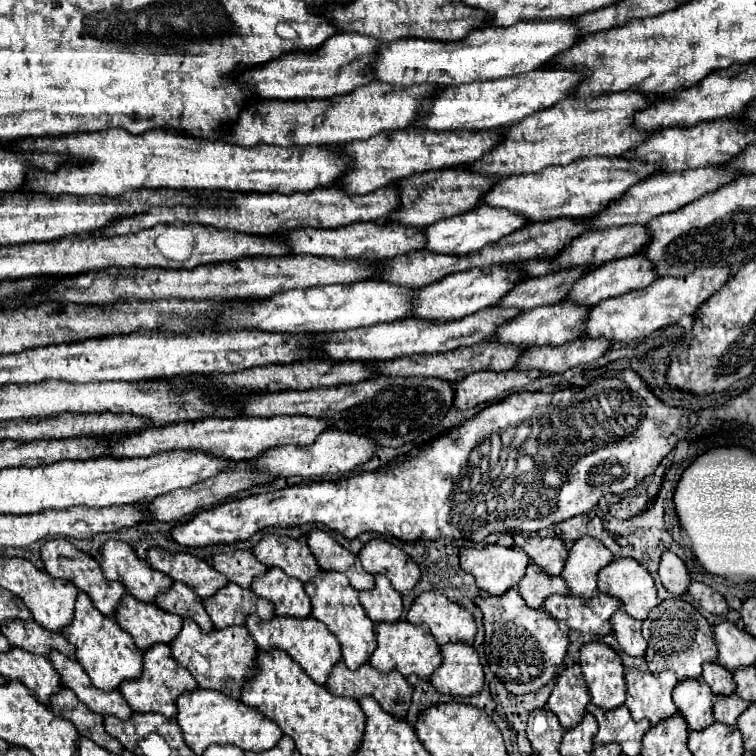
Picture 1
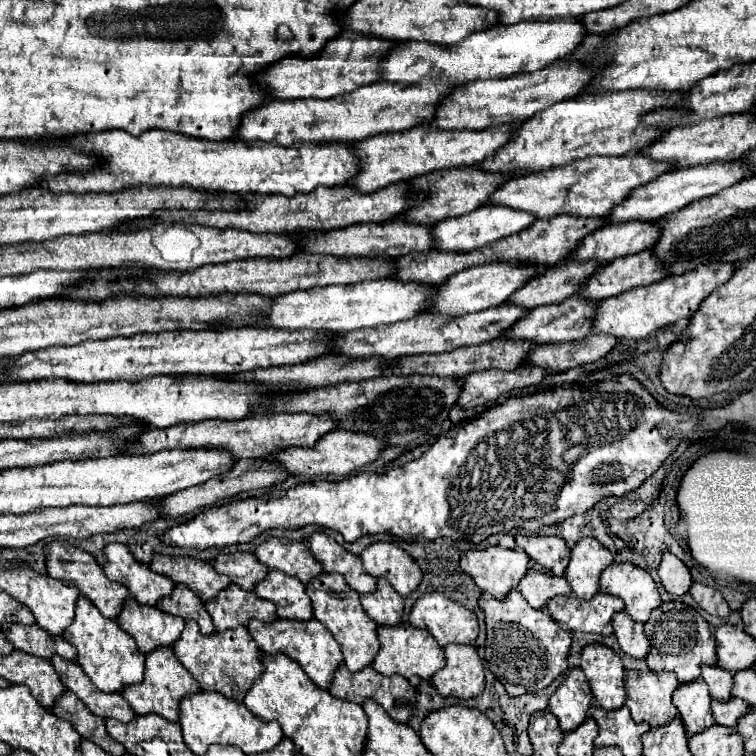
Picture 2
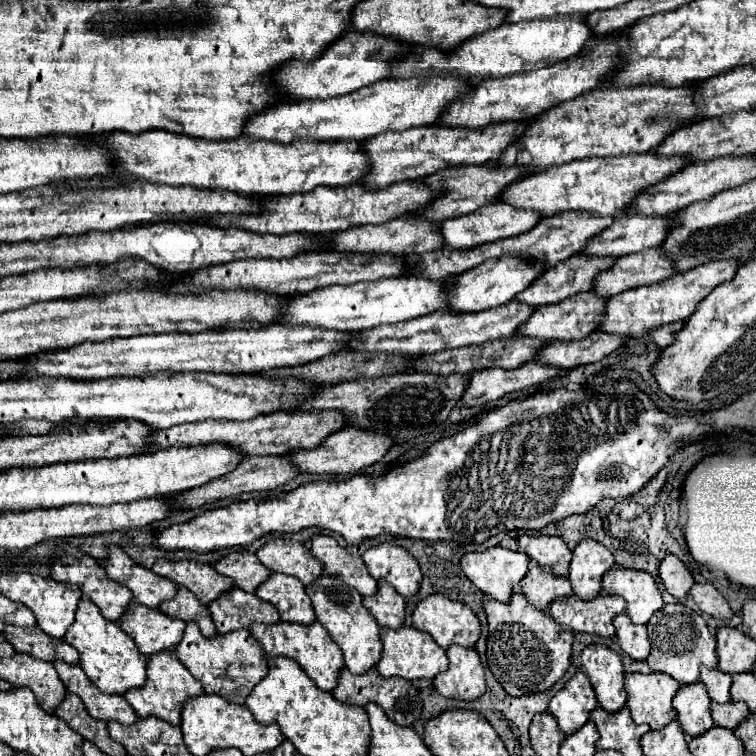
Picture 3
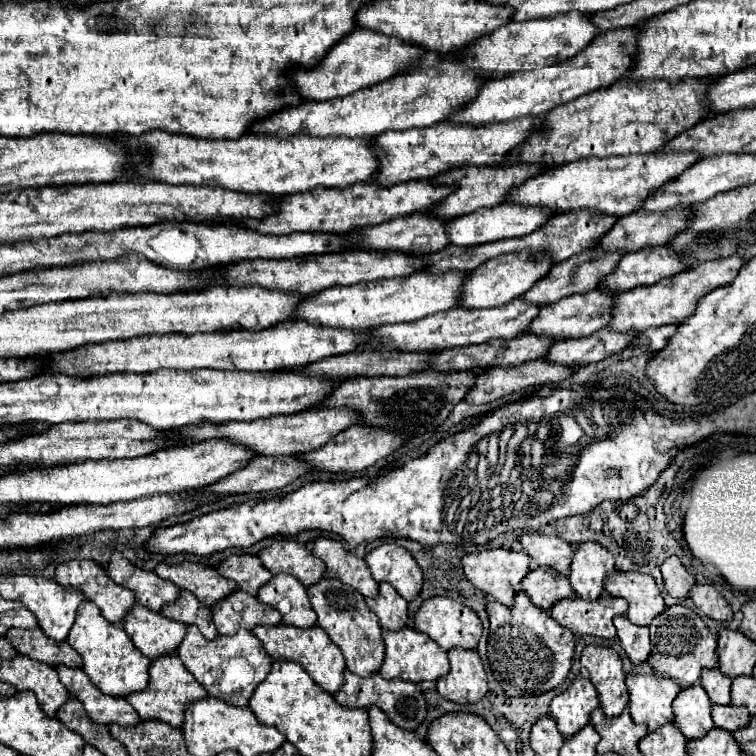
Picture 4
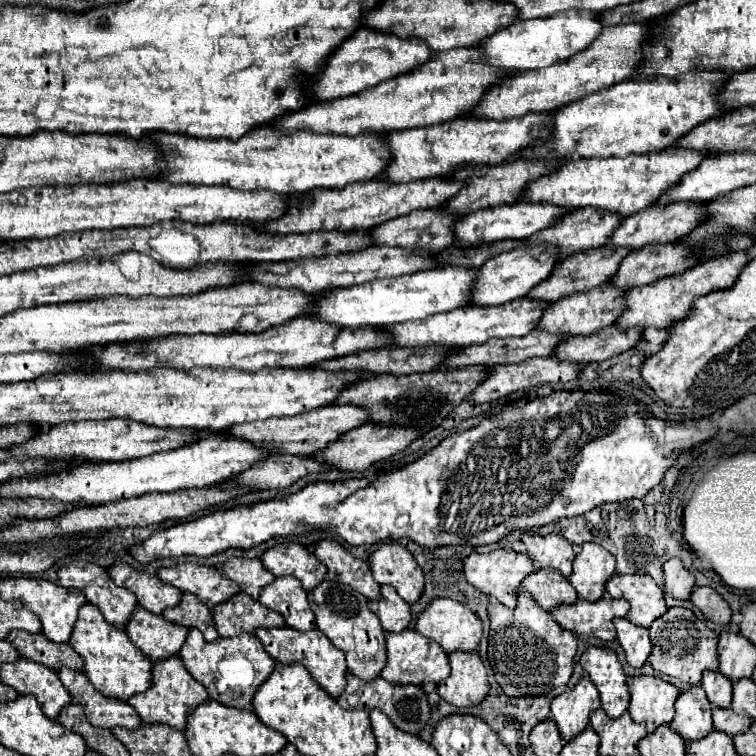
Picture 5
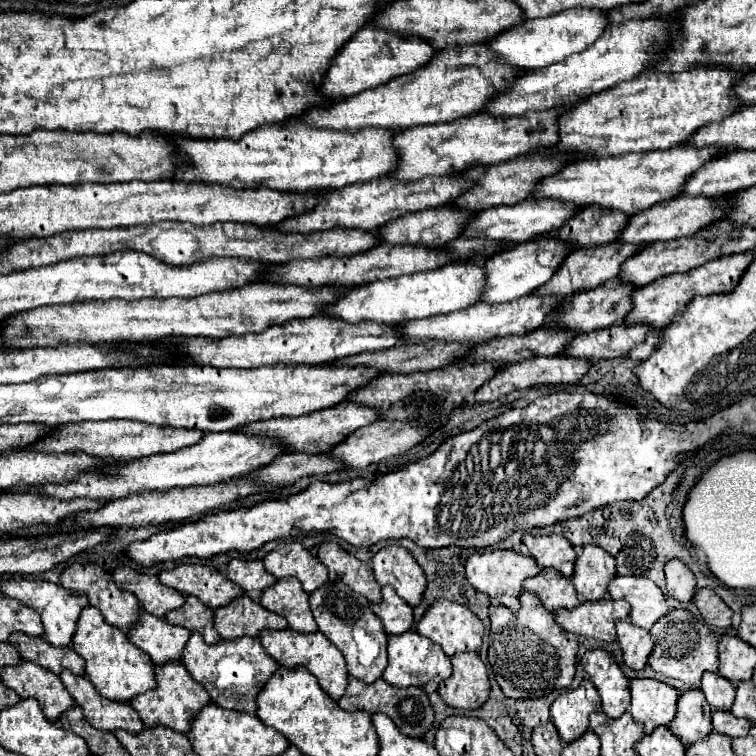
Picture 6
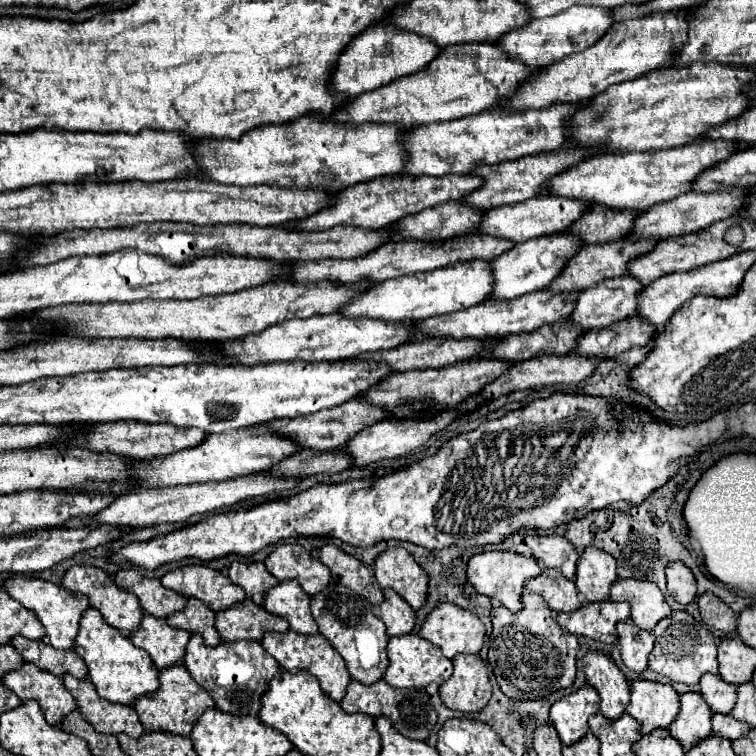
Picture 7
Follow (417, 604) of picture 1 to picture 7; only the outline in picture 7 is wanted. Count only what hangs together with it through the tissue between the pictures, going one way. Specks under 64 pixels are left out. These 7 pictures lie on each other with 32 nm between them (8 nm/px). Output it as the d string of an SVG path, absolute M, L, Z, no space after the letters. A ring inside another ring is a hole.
M438 602L420 626L420 636L430 640L432 644L440 646L446 658L452 658L456 654L478 654L482 648L482 642L484 642L484 632L486 632L486 628L476 614L456 606L452 602Z

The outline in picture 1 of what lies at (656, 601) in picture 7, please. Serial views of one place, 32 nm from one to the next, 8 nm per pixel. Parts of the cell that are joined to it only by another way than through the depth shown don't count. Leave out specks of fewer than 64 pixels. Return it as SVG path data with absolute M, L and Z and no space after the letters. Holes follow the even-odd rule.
M614 558L612 564L606 564L604 570L598 572L598 590L604 592L604 594L620 598L622 600L620 610L630 614L632 618L638 618L638 620L646 620L648 612L654 606L660 604L650 572L644 566L640 566L636 560L632 560L632 558L620 558L620 560Z

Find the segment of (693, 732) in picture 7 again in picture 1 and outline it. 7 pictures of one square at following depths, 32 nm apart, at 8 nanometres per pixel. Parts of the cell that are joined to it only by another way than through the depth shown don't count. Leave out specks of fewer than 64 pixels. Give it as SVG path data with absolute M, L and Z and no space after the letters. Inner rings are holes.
M696 678L678 682L672 692L672 698L678 710L684 714L690 730L704 730L714 722L712 716L714 696L708 684L704 684L704 680Z

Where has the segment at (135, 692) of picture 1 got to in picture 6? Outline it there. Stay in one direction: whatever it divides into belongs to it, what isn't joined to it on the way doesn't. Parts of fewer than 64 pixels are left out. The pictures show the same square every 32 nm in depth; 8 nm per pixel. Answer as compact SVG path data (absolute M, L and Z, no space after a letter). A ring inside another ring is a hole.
M170 660L162 666L156 666L154 672L156 672L156 688L132 698L130 706L134 706L134 710L140 714L140 720L144 722L144 726L152 728L160 724L160 726L168 726L176 732L186 734L194 714L210 702L206 688L200 686L196 680L192 680L192 676L188 674L188 670L184 668L180 660Z

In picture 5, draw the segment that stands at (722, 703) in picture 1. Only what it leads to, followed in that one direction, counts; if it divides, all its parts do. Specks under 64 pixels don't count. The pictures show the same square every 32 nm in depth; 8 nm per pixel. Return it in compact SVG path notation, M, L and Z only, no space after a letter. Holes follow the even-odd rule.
M714 708L712 712L714 718L714 728L720 732L726 732L730 736L738 734L738 732L746 732L750 728L748 716L744 716L744 712L732 712L730 708Z

